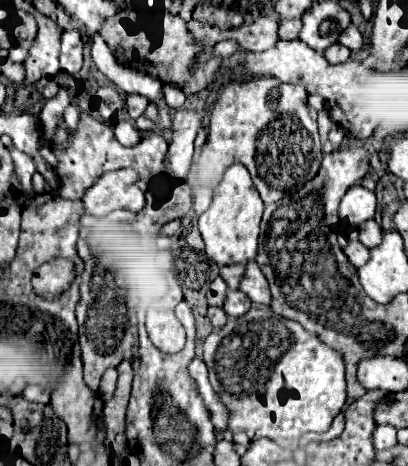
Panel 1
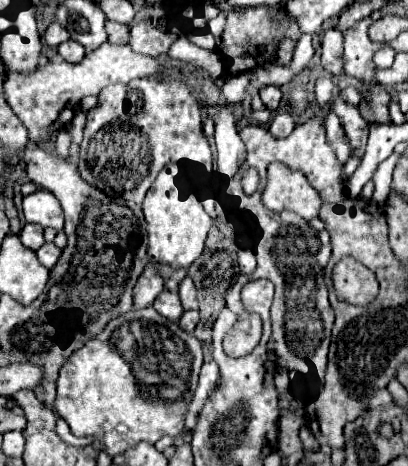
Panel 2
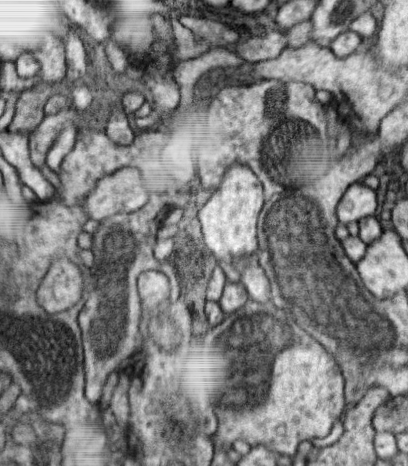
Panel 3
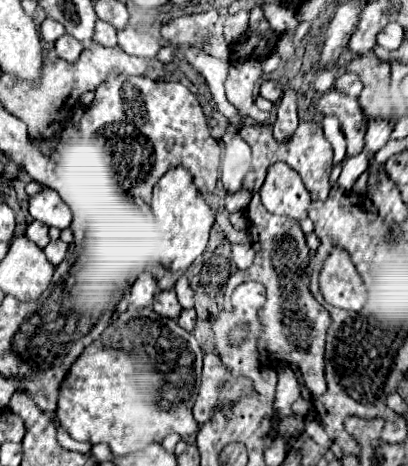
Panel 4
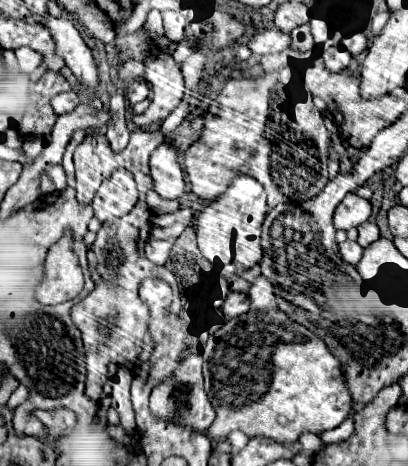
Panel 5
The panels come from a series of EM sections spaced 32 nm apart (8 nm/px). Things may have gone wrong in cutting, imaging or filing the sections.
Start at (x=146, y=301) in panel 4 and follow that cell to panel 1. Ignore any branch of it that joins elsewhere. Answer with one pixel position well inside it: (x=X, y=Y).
(x=229, y=226)

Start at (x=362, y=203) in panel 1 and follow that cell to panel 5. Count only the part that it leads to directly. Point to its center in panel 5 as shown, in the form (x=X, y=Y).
(x=353, y=210)

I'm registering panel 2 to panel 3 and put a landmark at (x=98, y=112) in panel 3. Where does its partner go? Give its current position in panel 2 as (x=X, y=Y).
(x=304, y=105)

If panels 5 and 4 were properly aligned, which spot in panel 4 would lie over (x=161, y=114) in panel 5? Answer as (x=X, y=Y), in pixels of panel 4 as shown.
(x=242, y=111)

